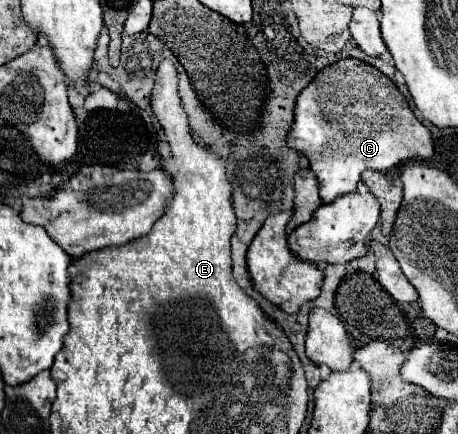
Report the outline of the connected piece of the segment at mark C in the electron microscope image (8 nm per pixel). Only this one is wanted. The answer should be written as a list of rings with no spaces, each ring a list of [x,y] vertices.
[[[345,58],[341,62],[335,62],[333,66],[327,66],[299,94],[295,106],[295,122],[287,134],[287,146],[307,156],[309,168],[319,182],[319,196],[323,204],[329,204],[349,192],[355,192],[363,170],[385,172],[403,160],[427,160],[433,156],[431,132],[415,118],[413,110],[409,108],[401,92],[395,88],[395,84],[389,78],[381,76],[381,72],[373,66],[357,62],[353,58]]]

